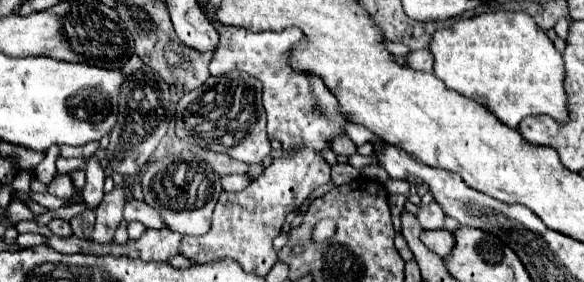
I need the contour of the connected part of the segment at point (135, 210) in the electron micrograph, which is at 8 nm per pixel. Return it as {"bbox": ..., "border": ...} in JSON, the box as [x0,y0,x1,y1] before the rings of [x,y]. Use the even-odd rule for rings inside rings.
{"bbox":[124,200,168,230],"border":[[[128,200],[126,202],[124,220],[126,222],[130,222],[130,220],[142,222],[146,228],[152,228],[152,230],[164,230],[164,228],[168,228],[156,208],[148,206],[146,202],[138,202],[138,200]]]}

